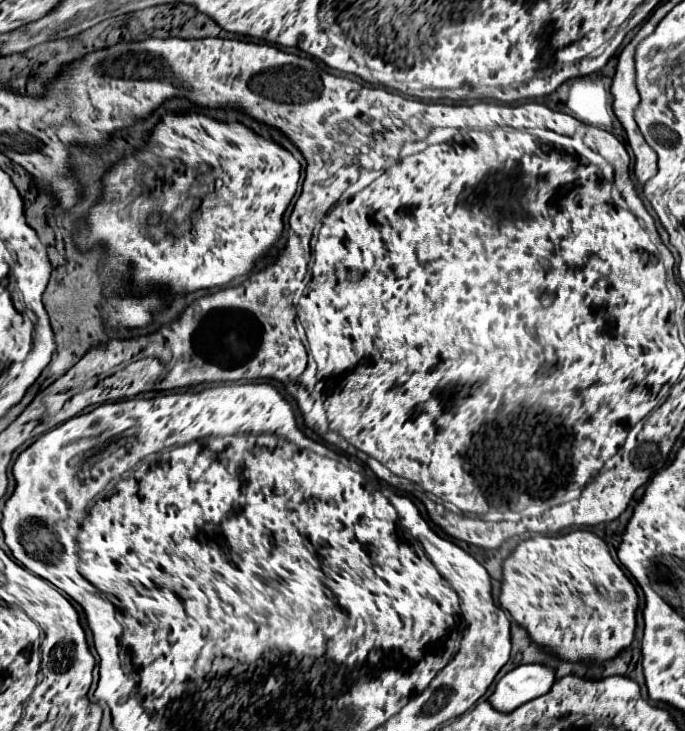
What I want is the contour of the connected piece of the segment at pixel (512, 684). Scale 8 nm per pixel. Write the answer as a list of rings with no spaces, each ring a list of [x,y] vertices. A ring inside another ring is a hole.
[[[542,663],[518,665],[496,683],[496,689],[488,701],[492,703],[494,709],[510,713],[516,707],[548,693],[554,681],[556,681],[556,669],[548,665]]]

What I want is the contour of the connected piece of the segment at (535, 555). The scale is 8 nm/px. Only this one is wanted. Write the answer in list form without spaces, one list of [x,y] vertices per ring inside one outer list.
[[[574,531],[566,535],[546,537],[536,535],[522,541],[504,563],[504,581],[500,593],[500,607],[510,611],[512,617],[528,629],[534,643],[550,649],[562,659],[594,659],[604,661],[618,655],[632,643],[636,629],[638,595],[632,581],[610,557],[608,545],[590,531]]]

